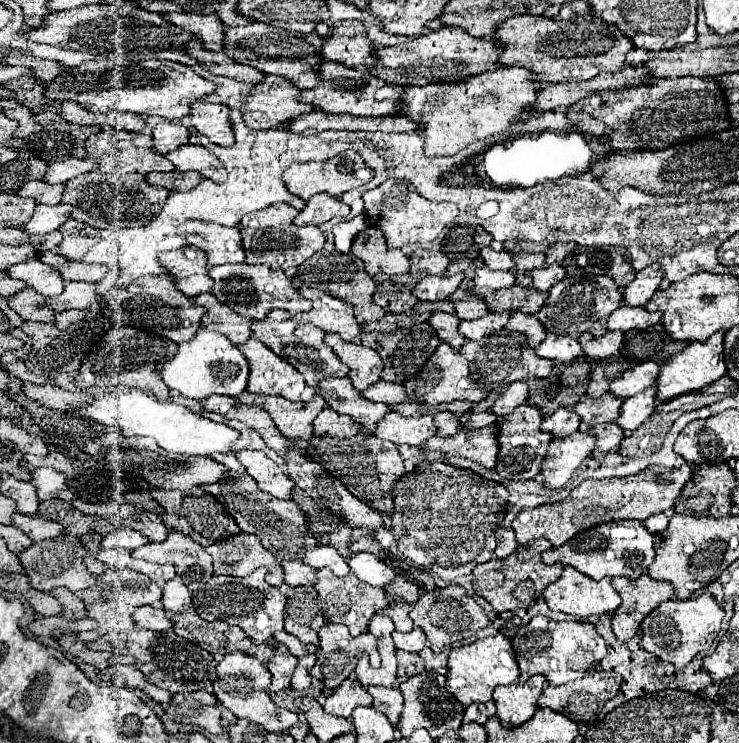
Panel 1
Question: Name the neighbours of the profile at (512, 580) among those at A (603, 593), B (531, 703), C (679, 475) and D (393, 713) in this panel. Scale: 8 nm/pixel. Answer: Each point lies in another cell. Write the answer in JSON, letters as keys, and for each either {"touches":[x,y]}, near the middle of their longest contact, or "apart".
{"A":{"touches":[553,581]},"B":"apart","C":{"touches":[538,538]},"D":"apart"}

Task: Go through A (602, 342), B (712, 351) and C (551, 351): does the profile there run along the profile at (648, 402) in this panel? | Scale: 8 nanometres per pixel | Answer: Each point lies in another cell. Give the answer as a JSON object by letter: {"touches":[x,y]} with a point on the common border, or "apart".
{"A":"apart","B":{"touches":[656,393]},"C":"apart"}

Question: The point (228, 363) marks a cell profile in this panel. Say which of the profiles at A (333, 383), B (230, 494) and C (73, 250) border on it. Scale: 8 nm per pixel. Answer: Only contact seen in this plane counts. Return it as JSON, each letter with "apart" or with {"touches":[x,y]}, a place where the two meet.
{"A":"apart","B":"apart","C":"apart"}

